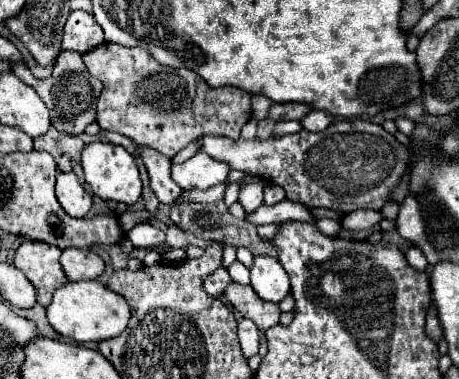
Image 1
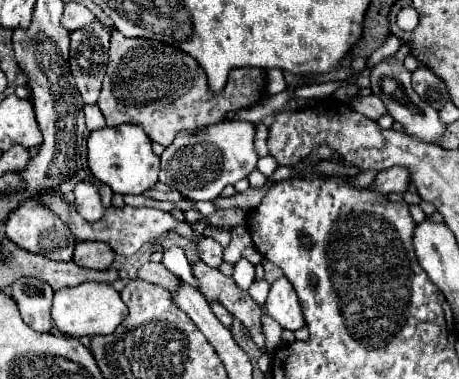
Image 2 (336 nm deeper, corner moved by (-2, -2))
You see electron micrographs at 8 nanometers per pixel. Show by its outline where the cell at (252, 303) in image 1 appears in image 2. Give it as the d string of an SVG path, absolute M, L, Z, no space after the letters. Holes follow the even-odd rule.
M203 260L191 262L191 272L199 282L199 292L209 302L219 302L235 318L239 318L249 330L259 348L265 348L265 336L259 326L259 318L265 312L245 290L237 288L233 278L223 276L219 270L207 266Z

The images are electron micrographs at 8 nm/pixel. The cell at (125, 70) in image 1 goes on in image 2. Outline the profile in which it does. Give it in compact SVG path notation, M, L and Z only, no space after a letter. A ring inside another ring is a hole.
M113 30L107 74L97 106L101 108L107 126L135 122L145 128L153 142L169 146L177 132L215 124L231 110L255 106L263 94L265 70L261 68L235 68L231 70L225 88L221 92L211 92L205 70L183 50L157 40L125 38L119 30Z

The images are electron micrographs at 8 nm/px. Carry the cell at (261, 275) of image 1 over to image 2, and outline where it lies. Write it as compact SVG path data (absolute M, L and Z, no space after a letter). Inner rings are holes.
M283 276L279 278L267 296L265 302L267 314L271 318L275 318L285 330L299 330L305 326L305 318L303 318L303 310L299 304L299 298L291 286L291 282Z

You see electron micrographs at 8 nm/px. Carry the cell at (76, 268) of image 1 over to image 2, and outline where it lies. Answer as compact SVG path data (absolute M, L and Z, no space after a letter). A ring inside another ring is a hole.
M77 242L73 262L83 268L105 270L111 266L115 254L105 242Z

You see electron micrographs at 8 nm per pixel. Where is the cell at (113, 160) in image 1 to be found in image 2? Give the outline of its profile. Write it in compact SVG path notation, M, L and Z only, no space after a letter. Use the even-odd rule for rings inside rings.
M119 124L93 130L87 140L87 160L91 174L103 184L111 186L117 194L143 194L157 184L159 176L159 156L151 150L151 140L145 130L137 124Z

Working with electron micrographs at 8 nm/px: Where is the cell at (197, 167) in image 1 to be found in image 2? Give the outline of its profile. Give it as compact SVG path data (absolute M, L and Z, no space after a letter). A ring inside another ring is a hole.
M223 120L197 132L179 132L161 156L159 182L179 190L189 200L215 200L221 190L247 178L257 168L255 124L243 120Z

